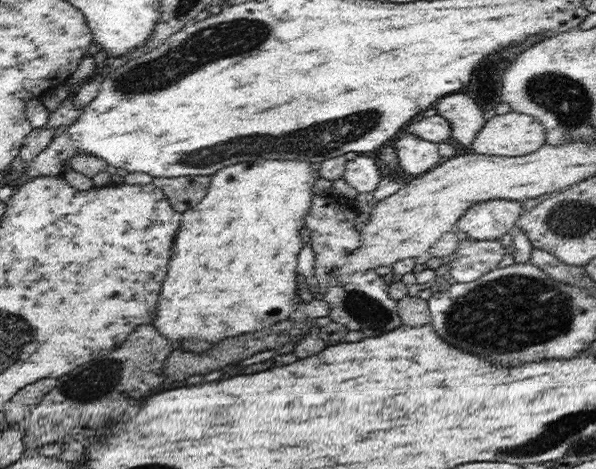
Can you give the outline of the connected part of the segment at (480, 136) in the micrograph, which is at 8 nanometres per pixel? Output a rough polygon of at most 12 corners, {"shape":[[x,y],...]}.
{"shape":[[491,117],[472,141],[475,154],[519,156],[546,142],[536,117]]}

